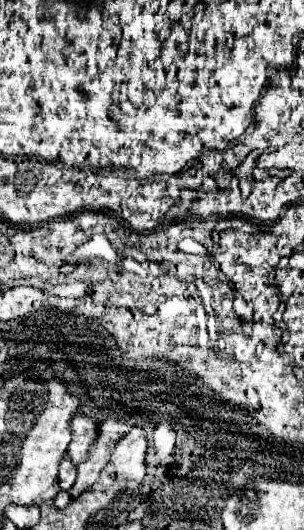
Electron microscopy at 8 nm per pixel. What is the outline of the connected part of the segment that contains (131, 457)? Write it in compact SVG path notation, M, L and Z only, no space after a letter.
M134 427L130 434L114 444L108 462L116 468L116 480L140 482L146 476L146 436L148 434L143 428Z

